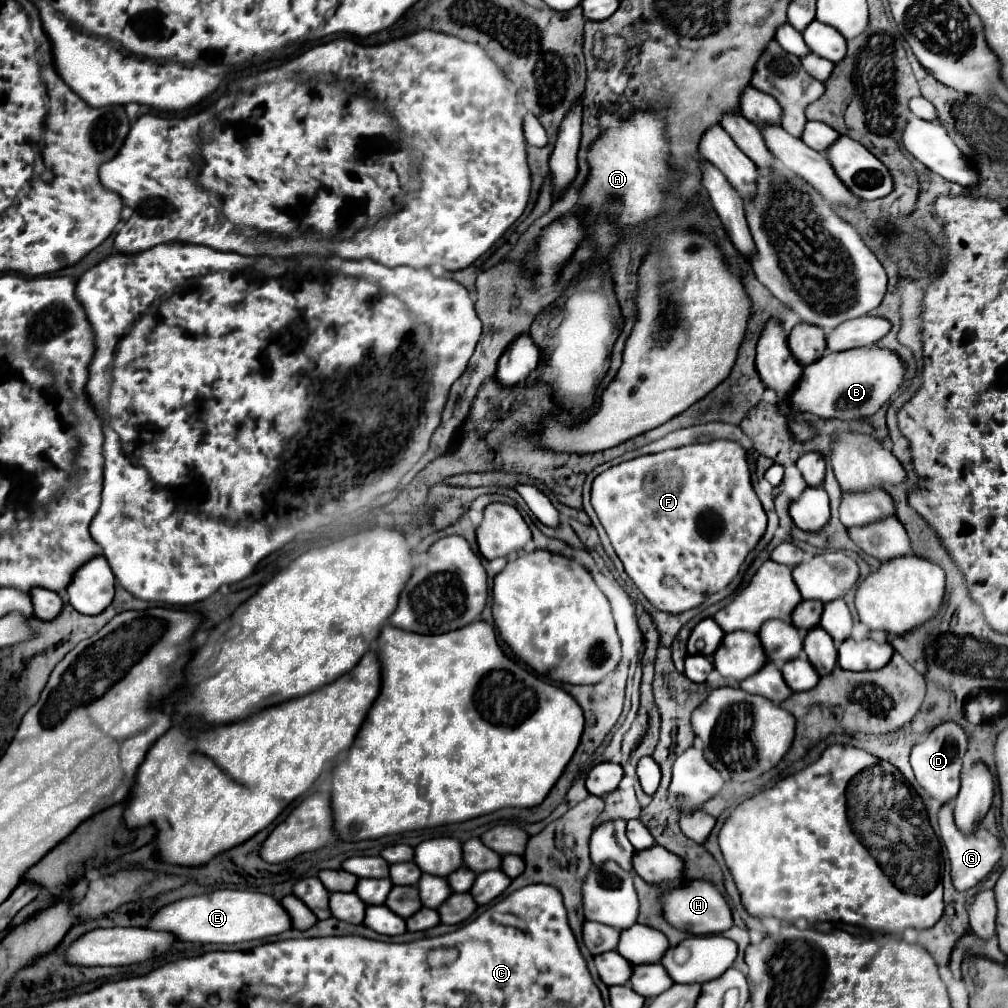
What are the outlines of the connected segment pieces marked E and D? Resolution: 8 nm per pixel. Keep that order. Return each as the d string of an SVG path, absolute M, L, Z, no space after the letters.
M217 889L209 895L195 895L179 899L155 911L149 919L147 929L161 929L173 933L179 941L199 941L199 943L241 943L251 939L263 939L269 935L283 933L291 929L287 911L271 895L235 889Z
M945 721L943 725L933 727L927 737L911 749L911 767L915 771L921 787L939 803L947 803L959 793L959 773L961 773L961 757L967 751L967 735L961 725L955 721Z

